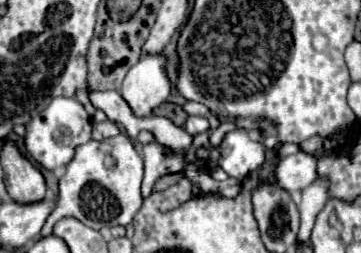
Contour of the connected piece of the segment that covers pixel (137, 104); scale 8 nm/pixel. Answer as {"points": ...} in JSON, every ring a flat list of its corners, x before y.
{"points":[[146,55,144,59,140,59,126,75,120,95,124,97,124,101,132,107,134,115,152,115,152,109,158,107,162,101,168,99,168,93,172,91,172,83,164,73,164,57,162,55]]}

